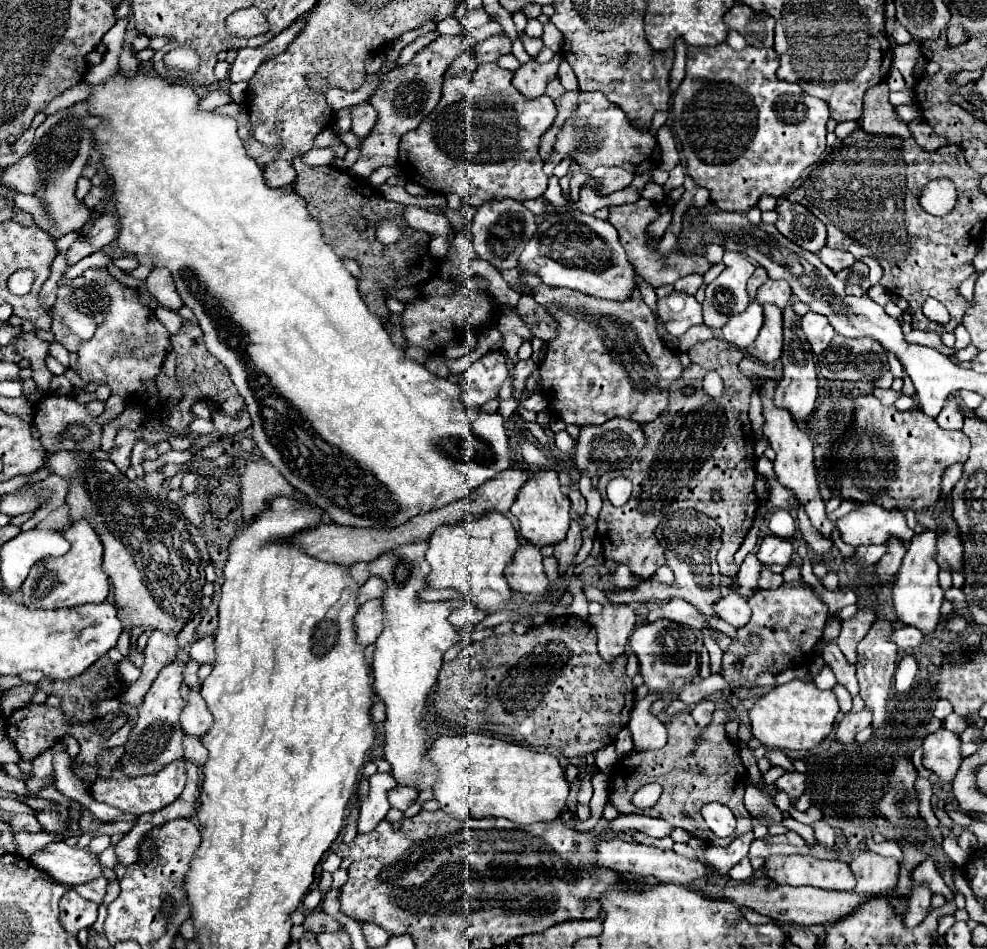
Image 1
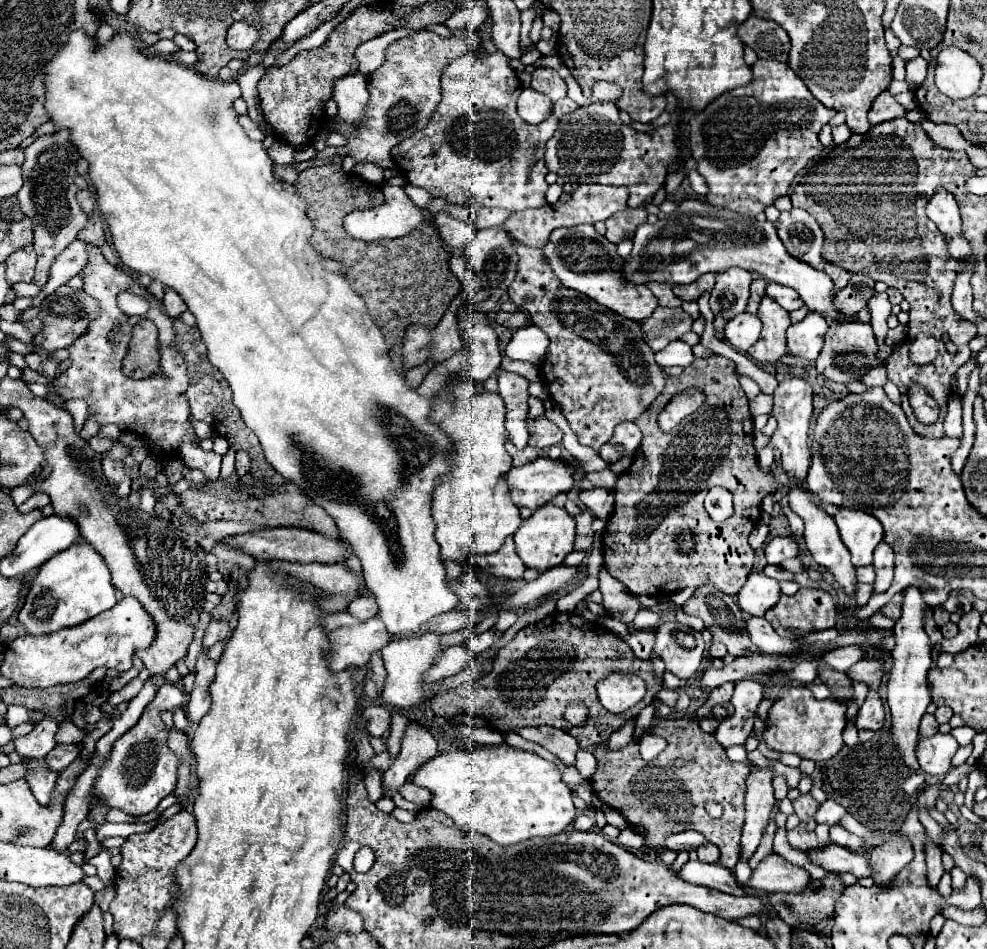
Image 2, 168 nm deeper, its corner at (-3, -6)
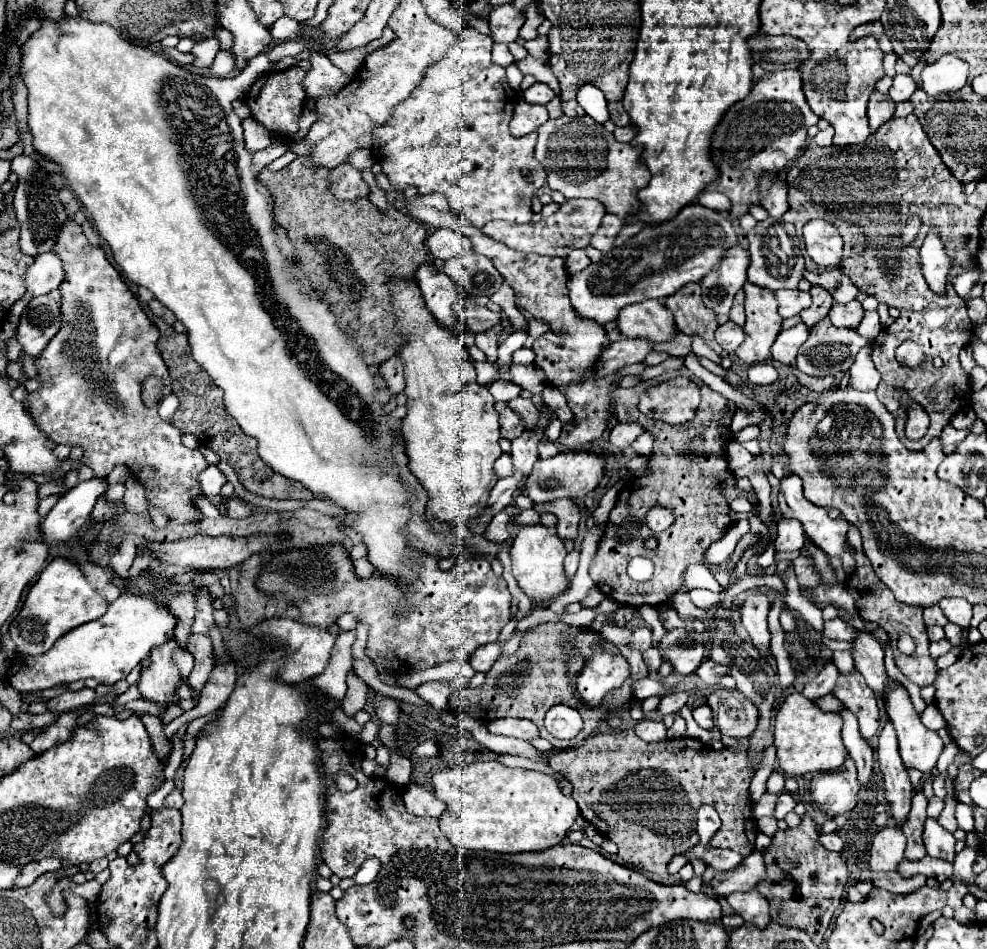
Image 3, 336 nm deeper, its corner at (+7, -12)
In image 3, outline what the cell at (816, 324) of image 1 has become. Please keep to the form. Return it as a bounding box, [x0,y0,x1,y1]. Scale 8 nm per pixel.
[772,322,808,364]

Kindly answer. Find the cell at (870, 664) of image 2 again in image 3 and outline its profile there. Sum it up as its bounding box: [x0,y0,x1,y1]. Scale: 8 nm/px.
[802,666,838,702]

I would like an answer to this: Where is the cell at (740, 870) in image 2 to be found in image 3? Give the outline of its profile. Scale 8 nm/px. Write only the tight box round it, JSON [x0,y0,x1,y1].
[686,830,744,872]

